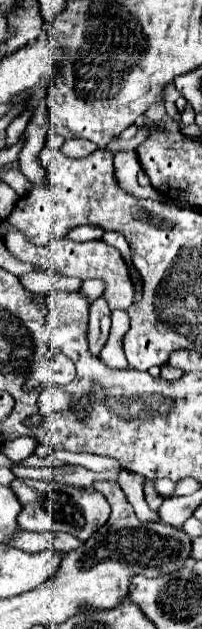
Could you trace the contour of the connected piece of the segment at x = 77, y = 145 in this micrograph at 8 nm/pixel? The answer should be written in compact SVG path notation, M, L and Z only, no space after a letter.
M73 138L73 140L65 140L63 146L61 146L61 152L69 158L85 158L89 156L91 152L95 152L95 144L89 142L89 140L83 140L83 138Z

